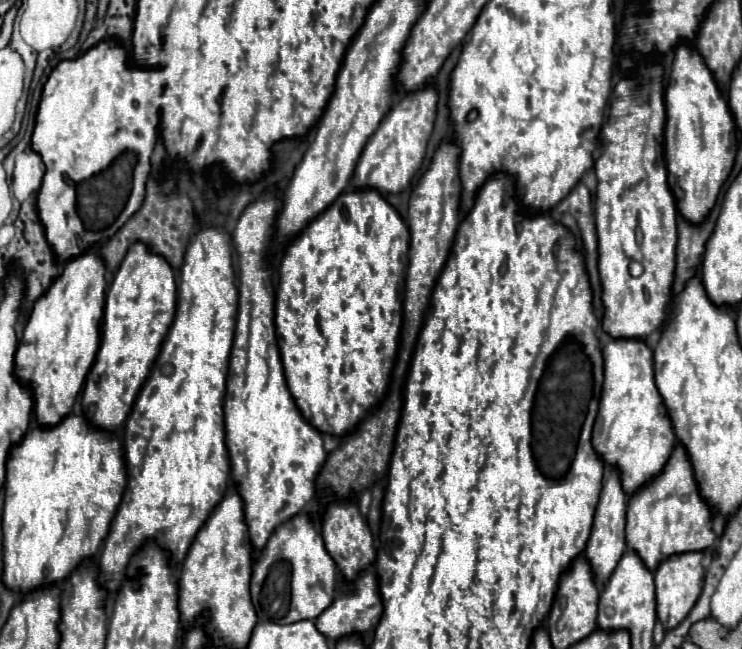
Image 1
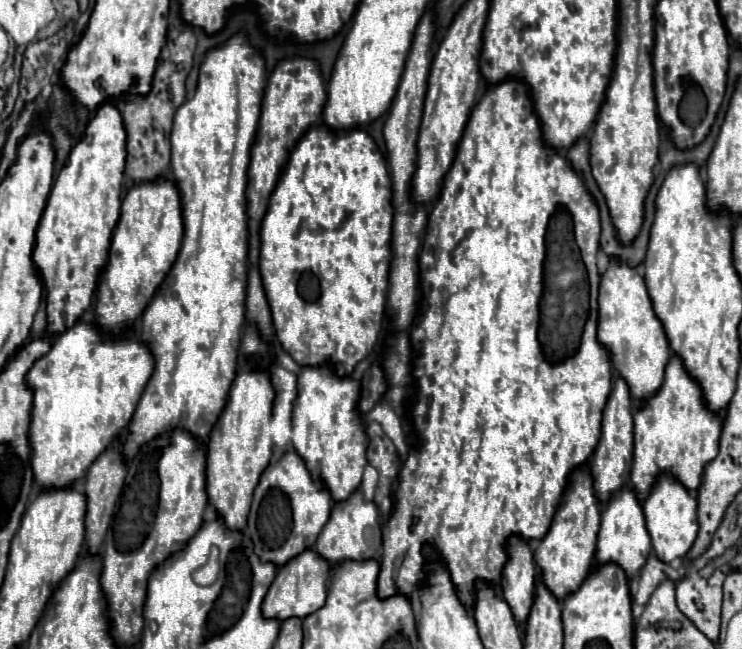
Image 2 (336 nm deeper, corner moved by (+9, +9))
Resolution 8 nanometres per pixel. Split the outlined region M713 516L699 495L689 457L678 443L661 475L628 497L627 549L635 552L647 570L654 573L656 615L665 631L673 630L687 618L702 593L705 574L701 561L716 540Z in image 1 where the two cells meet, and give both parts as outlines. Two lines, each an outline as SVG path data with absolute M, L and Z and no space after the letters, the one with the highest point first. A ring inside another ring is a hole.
M677 443L661 475L628 497L627 549L635 552L651 573L655 573L661 562L670 556L687 552L709 554L716 540L713 516L709 505L699 495L689 457L683 446Z
M687 552L686 554L670 556L670 558L661 562L661 565L655 571L656 615L659 622L663 624L665 631L673 630L687 618L700 593L702 593L705 574L701 561L704 555L701 552Z

